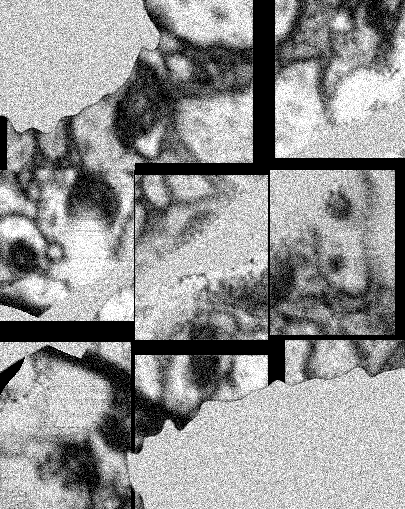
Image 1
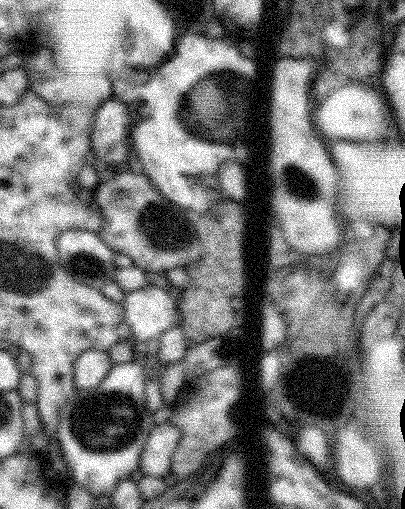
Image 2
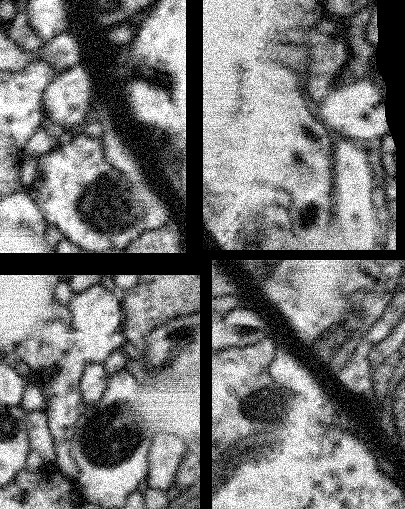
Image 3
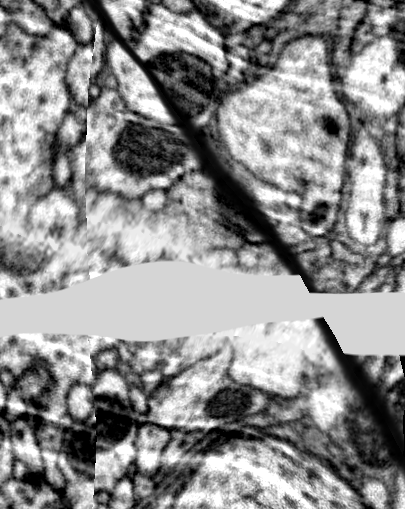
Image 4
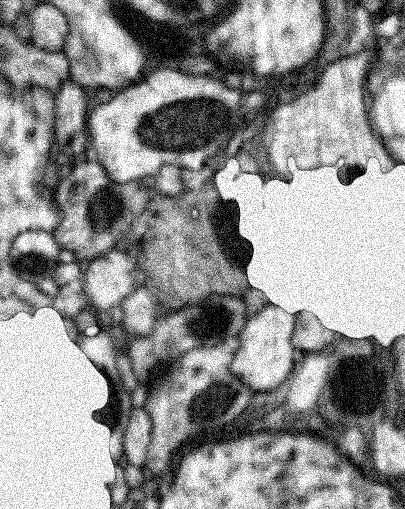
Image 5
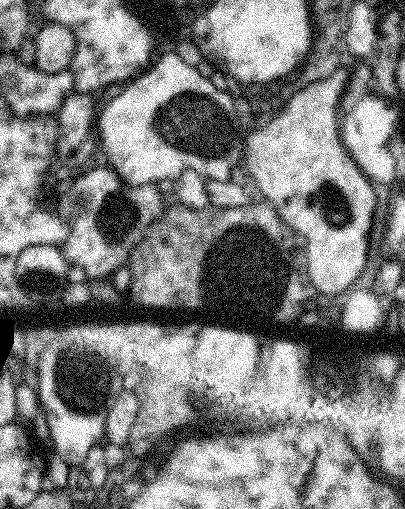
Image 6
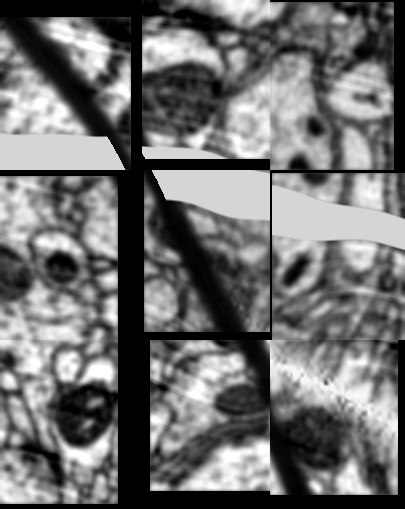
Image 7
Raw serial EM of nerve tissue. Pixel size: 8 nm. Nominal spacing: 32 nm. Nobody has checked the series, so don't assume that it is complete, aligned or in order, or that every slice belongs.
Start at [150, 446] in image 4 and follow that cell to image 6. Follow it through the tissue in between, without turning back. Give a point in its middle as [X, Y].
[120, 422]

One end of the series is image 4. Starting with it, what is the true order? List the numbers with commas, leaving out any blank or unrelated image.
4, 3, 7, 1, 2, 5, 6

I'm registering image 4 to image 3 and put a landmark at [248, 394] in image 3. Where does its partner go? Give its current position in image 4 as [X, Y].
[210, 396]

